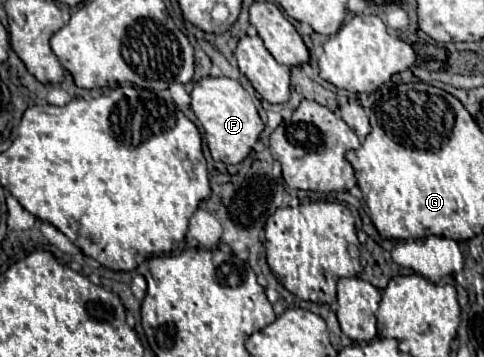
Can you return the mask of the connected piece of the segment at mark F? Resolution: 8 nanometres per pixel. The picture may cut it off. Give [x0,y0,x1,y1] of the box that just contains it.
[192,75,264,164]

